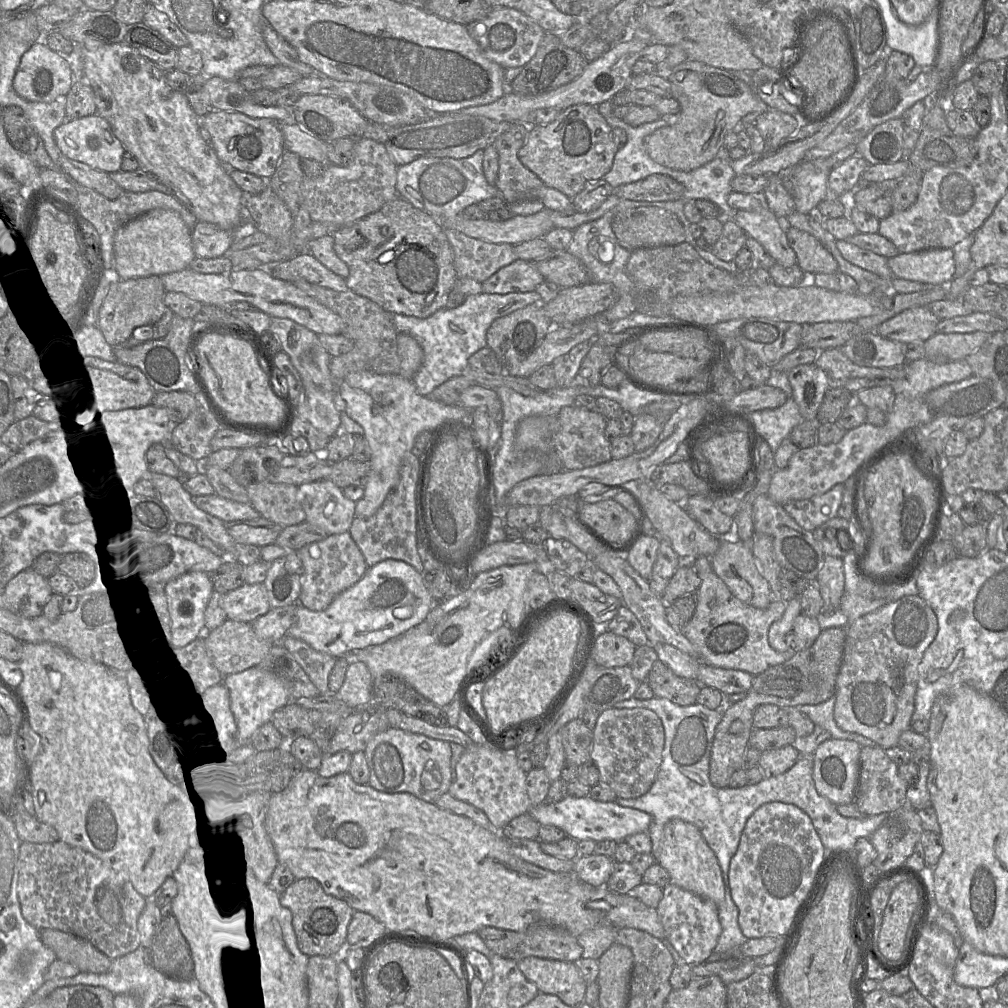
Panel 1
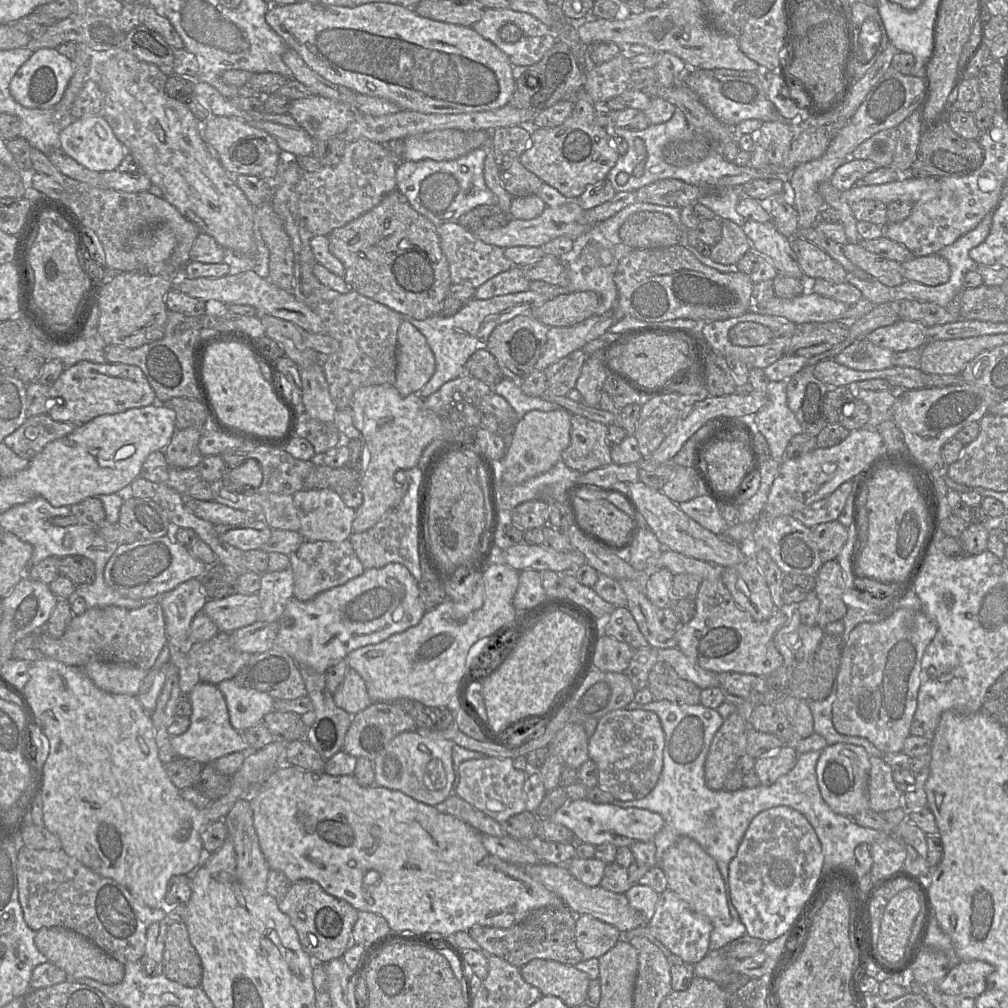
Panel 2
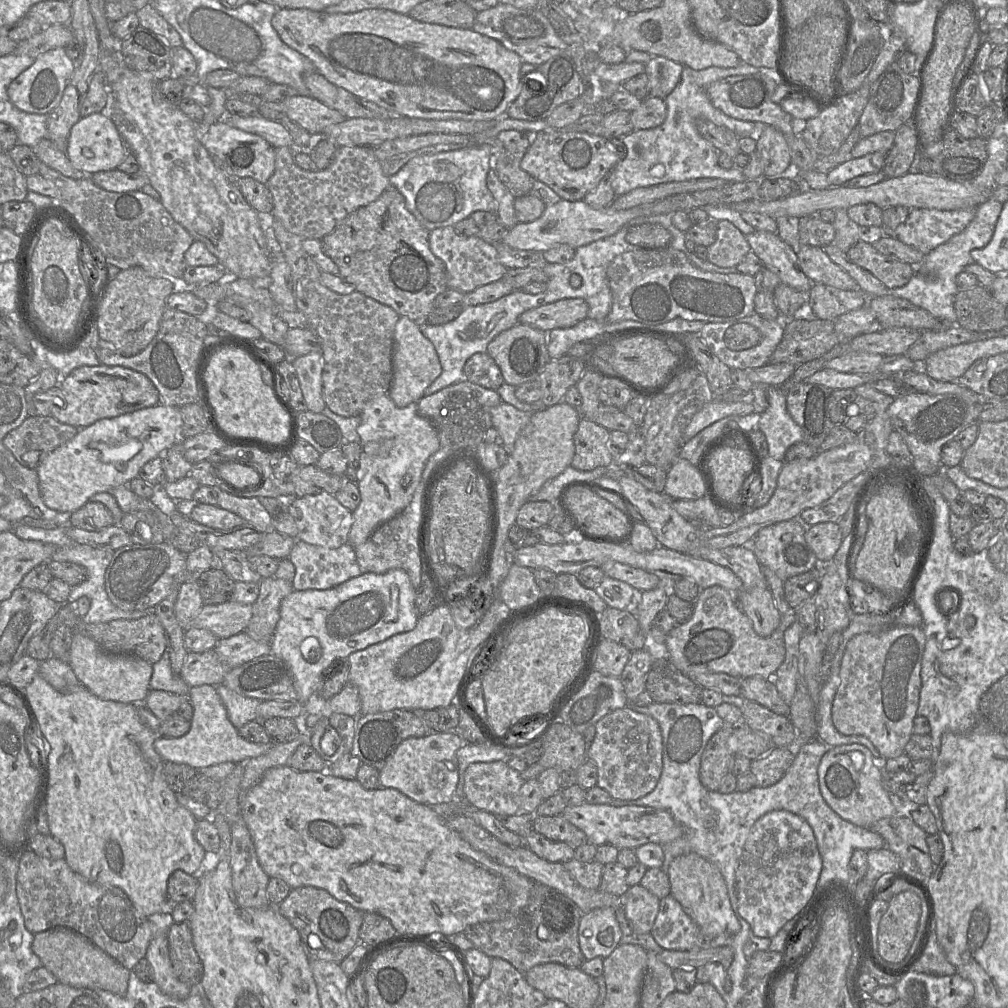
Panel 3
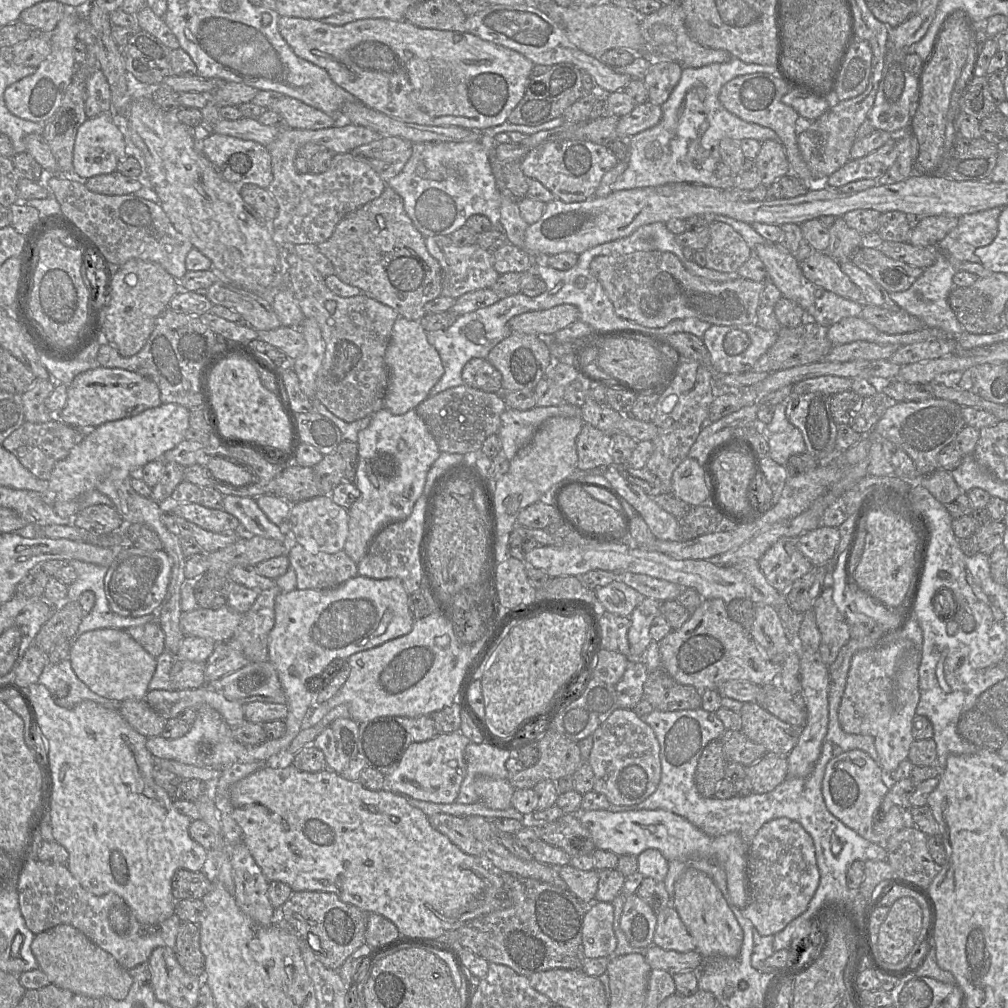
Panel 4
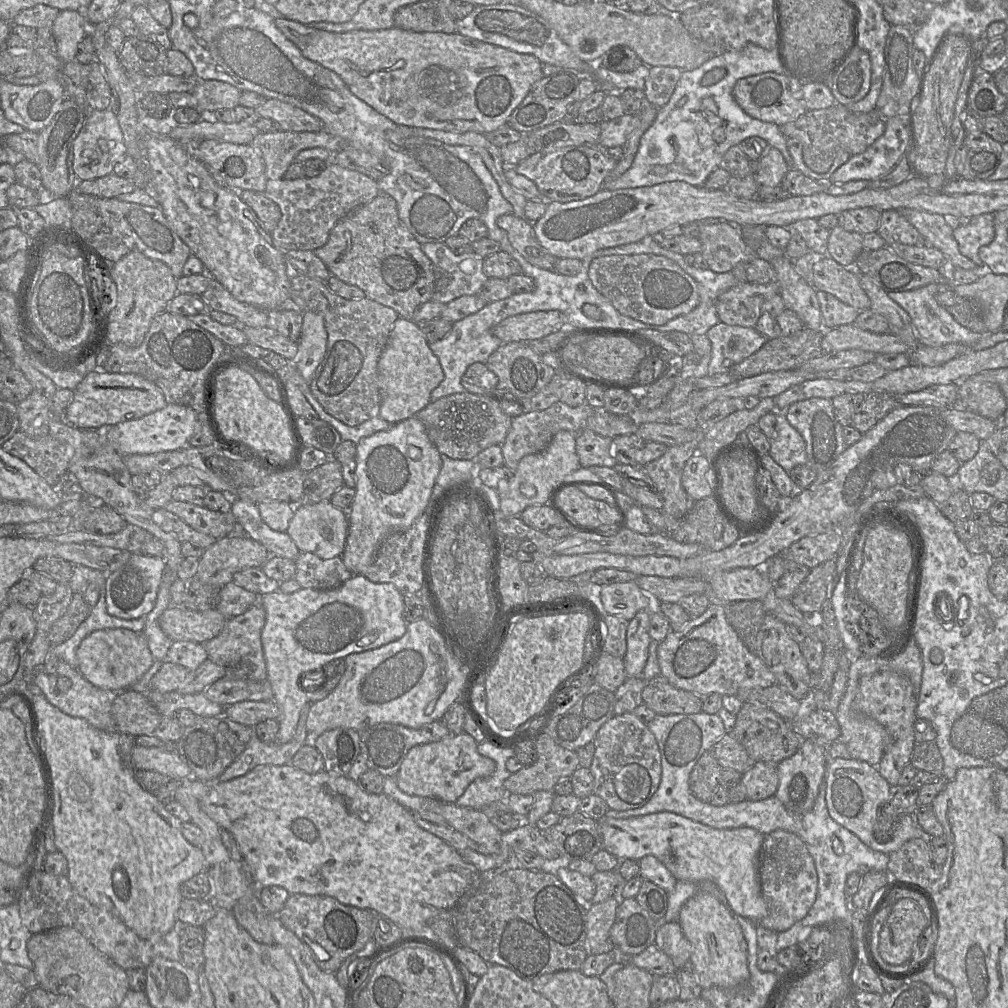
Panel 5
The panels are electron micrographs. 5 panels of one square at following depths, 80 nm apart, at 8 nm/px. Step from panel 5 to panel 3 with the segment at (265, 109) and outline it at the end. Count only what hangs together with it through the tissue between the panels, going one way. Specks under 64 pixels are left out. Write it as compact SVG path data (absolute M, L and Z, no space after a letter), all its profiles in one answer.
M311 95L293 96L281 101L286 110L286 116L307 132L318 134L331 125L343 122L346 117Z

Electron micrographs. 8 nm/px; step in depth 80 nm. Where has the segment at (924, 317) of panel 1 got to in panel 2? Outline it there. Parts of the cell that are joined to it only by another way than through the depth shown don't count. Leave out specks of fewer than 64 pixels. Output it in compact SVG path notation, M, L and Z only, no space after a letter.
M899 319L892 325L874 330L866 338L876 346L901 352L921 349L925 345L927 329L921 323Z

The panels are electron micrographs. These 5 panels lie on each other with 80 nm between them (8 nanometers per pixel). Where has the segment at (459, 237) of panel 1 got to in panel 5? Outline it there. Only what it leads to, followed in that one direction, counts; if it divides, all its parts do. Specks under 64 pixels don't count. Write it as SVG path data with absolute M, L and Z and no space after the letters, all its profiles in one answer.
M446 243L423 244L432 261L435 289L432 301L448 304L465 295L476 295L488 280L483 271L484 258L474 252L455 254Z

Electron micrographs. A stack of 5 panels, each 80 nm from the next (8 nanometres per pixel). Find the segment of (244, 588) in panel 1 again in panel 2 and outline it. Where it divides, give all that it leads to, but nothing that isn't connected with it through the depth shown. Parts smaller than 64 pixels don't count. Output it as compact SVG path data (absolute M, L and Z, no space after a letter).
M235 593L222 599L207 600L202 612L217 625L219 632L232 633L259 620L260 600L257 593Z

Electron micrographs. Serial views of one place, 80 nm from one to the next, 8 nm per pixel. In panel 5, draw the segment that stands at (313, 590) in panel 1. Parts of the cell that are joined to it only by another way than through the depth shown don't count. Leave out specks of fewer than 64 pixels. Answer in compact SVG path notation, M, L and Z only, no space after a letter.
M301 552L295 560L295 565L295 579L301 588L329 590L353 576L345 567L342 556L324 560L313 553Z

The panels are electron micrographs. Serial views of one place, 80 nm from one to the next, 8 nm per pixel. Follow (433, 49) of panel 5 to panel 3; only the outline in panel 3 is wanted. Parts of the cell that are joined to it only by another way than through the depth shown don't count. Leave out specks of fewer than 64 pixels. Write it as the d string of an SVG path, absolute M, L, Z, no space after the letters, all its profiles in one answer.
M306 8L278 9L271 24L284 43L307 57L316 71L331 83L340 86L355 96L373 102L389 111L393 116L406 116L433 120L498 120L505 116L509 105L517 98L521 90L520 69L523 64L516 53L507 50L499 42L481 35L472 29L460 29L440 24L421 22L410 15L400 14L386 9L365 9L355 13L327 13Z

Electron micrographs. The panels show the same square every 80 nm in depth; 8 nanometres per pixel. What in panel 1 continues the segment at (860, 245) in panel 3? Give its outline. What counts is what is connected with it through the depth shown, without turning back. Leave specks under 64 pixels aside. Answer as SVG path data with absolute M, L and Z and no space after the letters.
M837 240L835 245L848 262L872 272L883 279L892 281L894 278L888 265L888 258L862 249L846 240Z

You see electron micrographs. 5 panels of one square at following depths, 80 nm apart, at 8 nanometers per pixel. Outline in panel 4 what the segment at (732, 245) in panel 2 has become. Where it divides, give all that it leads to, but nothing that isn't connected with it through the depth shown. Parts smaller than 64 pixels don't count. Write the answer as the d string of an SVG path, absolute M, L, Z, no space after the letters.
M723 222L709 223L709 242L704 251L706 267L719 272L737 272L752 250L733 227Z

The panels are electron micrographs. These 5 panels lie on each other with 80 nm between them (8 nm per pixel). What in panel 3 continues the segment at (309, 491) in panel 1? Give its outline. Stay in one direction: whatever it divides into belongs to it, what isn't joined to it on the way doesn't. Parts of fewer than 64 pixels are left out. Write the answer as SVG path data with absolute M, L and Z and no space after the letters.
M322 492L284 501L287 501L286 510L298 527L296 540L330 549L339 548L348 543L349 532L353 524L353 512L342 506L334 495Z

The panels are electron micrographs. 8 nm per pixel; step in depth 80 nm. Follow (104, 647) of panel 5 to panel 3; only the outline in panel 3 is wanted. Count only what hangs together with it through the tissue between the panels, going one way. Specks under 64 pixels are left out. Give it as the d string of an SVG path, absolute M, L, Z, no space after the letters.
M76 633L73 636L67 662L78 680L95 696L103 700L140 704L149 693L153 666L142 658L104 651L92 638Z

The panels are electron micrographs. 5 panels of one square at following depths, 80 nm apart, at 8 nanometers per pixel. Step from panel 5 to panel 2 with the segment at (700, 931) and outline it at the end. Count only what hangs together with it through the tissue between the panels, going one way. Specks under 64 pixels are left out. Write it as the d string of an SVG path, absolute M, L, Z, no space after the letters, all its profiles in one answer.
M678 837L665 851L657 864L665 872L668 888L674 891L695 912L710 920L720 919L730 924L732 917L728 908L725 885L716 861L694 839Z

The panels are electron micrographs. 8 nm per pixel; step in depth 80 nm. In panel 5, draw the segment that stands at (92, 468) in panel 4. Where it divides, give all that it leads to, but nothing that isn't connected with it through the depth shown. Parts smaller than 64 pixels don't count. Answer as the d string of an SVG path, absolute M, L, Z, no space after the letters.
M167 404L164 408L139 419L120 422L107 427L103 432L106 441L122 456L131 454L155 454L181 450L196 431L199 415L189 406Z

